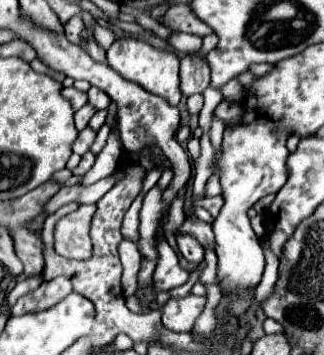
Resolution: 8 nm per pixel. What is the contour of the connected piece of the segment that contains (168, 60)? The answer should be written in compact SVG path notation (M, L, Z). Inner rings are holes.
M116 39L112 47L106 51L106 63L120 73L124 79L138 83L146 91L164 97L170 105L178 105L182 93L180 93L180 81L178 81L178 57L160 49L154 49L152 45L136 39Z

